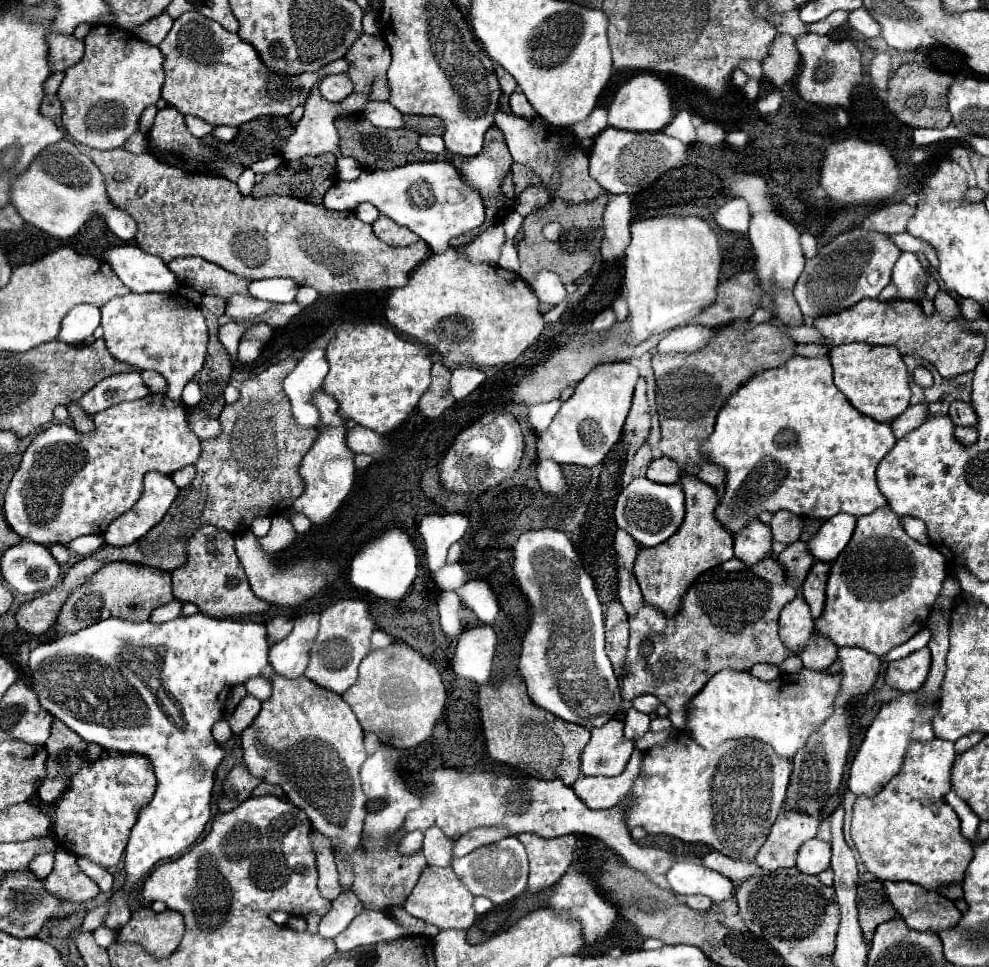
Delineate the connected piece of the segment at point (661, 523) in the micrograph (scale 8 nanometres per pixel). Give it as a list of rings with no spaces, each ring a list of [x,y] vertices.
[[[644,477],[634,479],[620,493],[614,517],[616,517],[618,527],[626,529],[640,545],[656,547],[658,543],[664,543],[668,537],[672,537],[678,531],[678,527],[682,525],[682,521],[684,521],[684,491],[678,483],[660,485],[660,483],[652,483]]]

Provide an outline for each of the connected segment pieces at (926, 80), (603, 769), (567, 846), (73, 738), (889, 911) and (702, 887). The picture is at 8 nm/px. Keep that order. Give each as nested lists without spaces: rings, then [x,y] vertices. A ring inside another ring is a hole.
[[[906,63],[896,69],[894,77],[888,83],[886,105],[902,123],[906,123],[910,127],[944,129],[950,125],[950,113],[946,111],[946,93],[950,89],[952,81],[954,81],[954,77],[950,77],[950,75],[936,73],[918,63]]]
[[[610,719],[600,729],[592,729],[590,743],[582,753],[582,773],[584,775],[604,775],[616,777],[624,771],[632,751],[634,741],[624,739],[624,725],[618,719]]]
[[[524,833],[518,839],[526,847],[530,859],[530,879],[528,879],[530,893],[538,893],[546,887],[552,887],[572,863],[572,855],[576,849],[576,835],[544,839],[538,835]]]
[[[60,721],[52,725],[52,733],[44,747],[48,751],[48,777],[38,789],[38,795],[44,803],[54,803],[70,785],[72,775],[82,765],[94,763],[102,755],[100,745],[80,739]]]
[[[870,881],[858,887],[858,913],[866,943],[872,941],[872,935],[880,923],[894,919],[896,909],[888,901],[880,881]]]
[[[684,861],[674,863],[668,871],[670,887],[680,895],[706,895],[714,903],[722,903],[734,895],[734,883],[704,867],[700,861]]]

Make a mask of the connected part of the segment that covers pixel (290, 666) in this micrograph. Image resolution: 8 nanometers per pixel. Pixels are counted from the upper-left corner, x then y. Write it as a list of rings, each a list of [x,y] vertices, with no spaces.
[[[316,613],[302,615],[294,621],[292,633],[270,647],[270,665],[274,671],[286,679],[296,679],[304,673],[308,659],[310,659],[310,649],[316,639]]]

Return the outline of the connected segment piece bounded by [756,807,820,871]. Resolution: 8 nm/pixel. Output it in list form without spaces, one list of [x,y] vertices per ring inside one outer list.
[[[784,807],[770,829],[766,843],[760,847],[756,863],[766,871],[776,871],[780,867],[794,867],[798,849],[806,841],[816,837],[818,827],[820,819]]]

